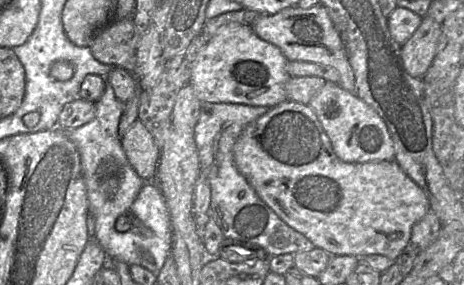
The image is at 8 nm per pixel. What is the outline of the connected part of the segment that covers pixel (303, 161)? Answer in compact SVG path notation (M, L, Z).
M285 100L272 107L264 115L250 122L242 131L233 147L234 162L238 171L246 178L257 195L291 228L303 234L316 248L330 256L351 255L364 258L369 255L383 255L393 262L410 245L412 227L430 210L430 202L423 191L395 160L371 161L365 163L344 162L335 154L331 141L324 131L315 112L308 104Z

